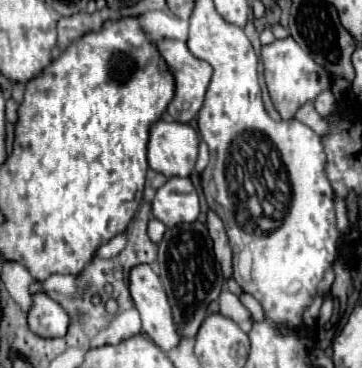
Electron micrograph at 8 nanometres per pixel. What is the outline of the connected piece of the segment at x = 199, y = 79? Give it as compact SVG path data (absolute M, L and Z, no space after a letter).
M162 39L162 41L154 41L154 45L158 45L158 53L162 53L162 59L166 61L166 67L170 69L170 73L174 73L174 85L176 85L174 99L170 101L166 111L174 121L188 123L190 119L194 119L198 115L198 111L202 107L204 93L206 93L206 87L208 87L210 77L212 77L212 67L206 61L200 61L200 59L192 57L186 43L182 43L182 41Z

